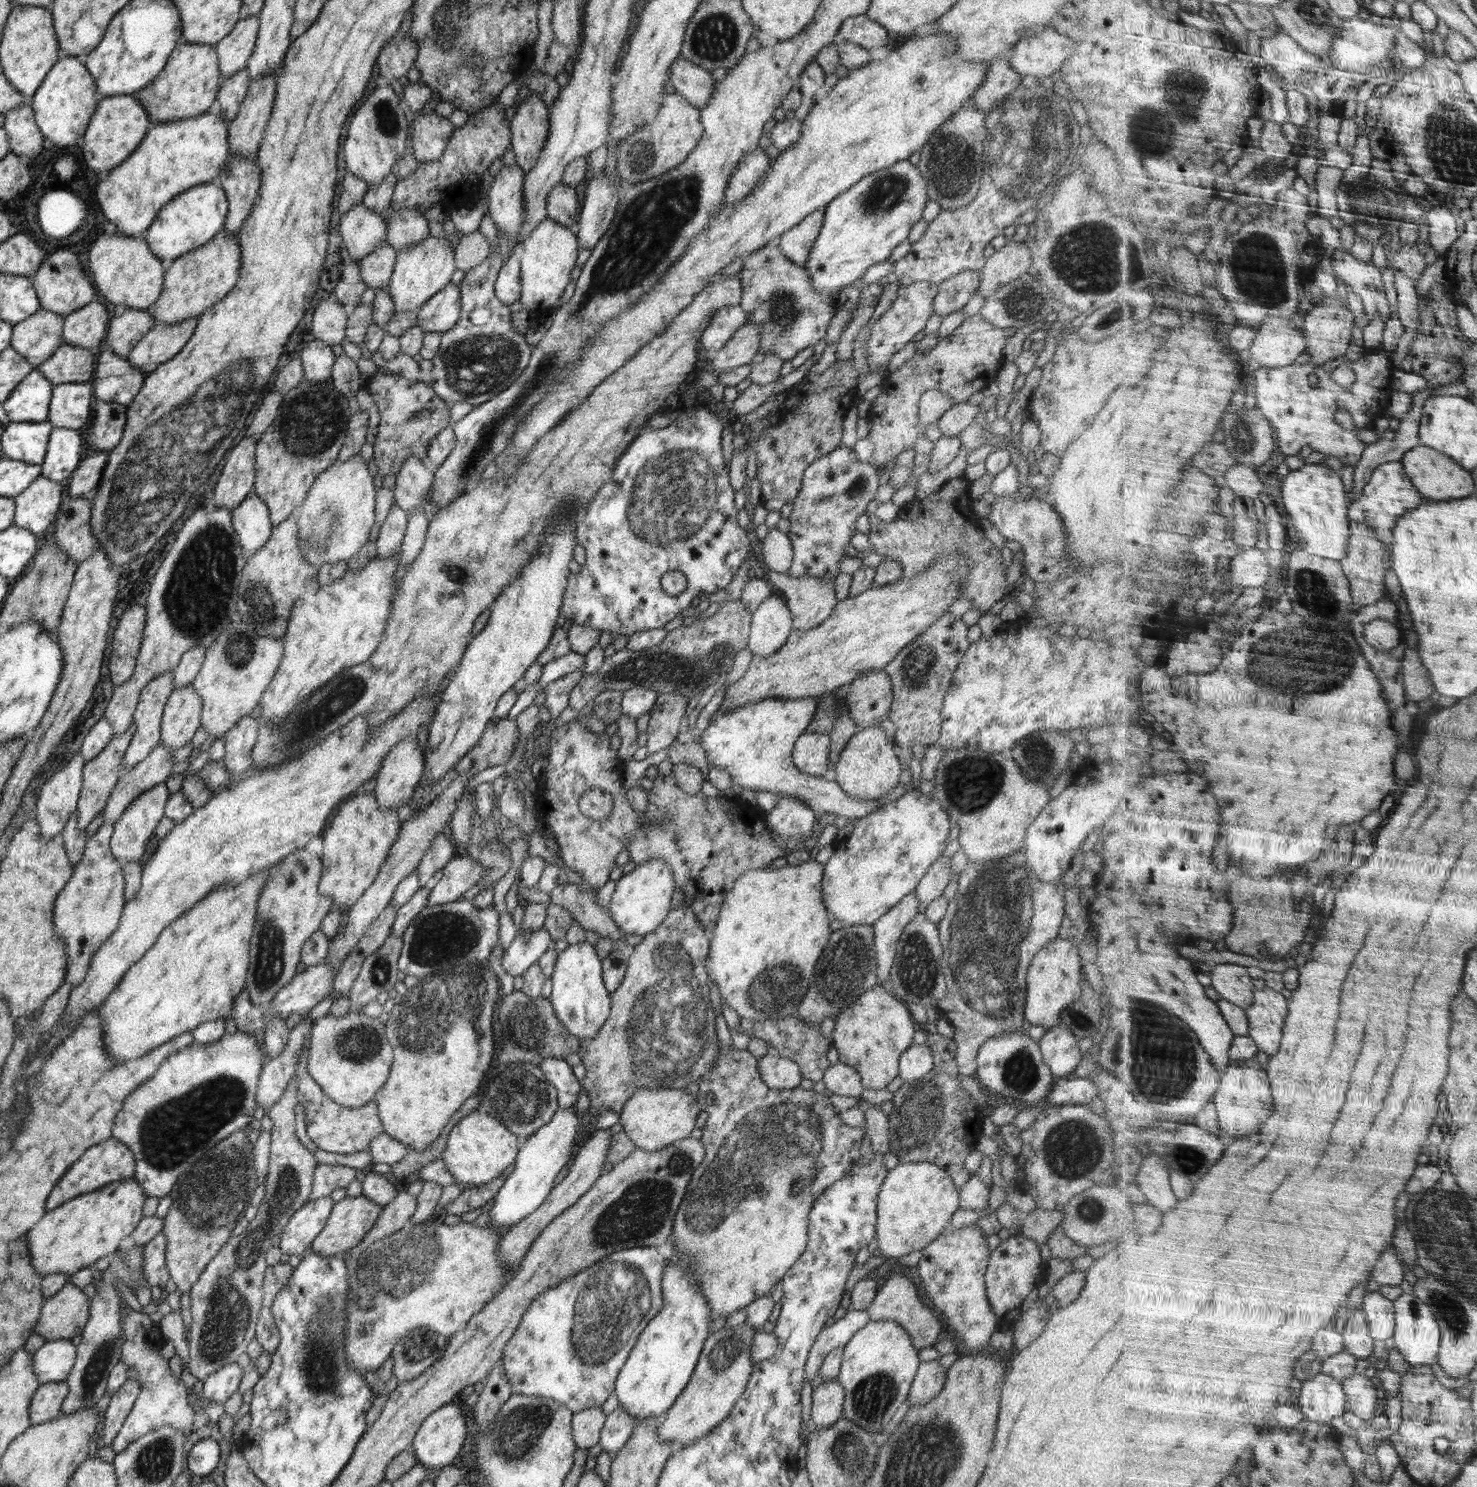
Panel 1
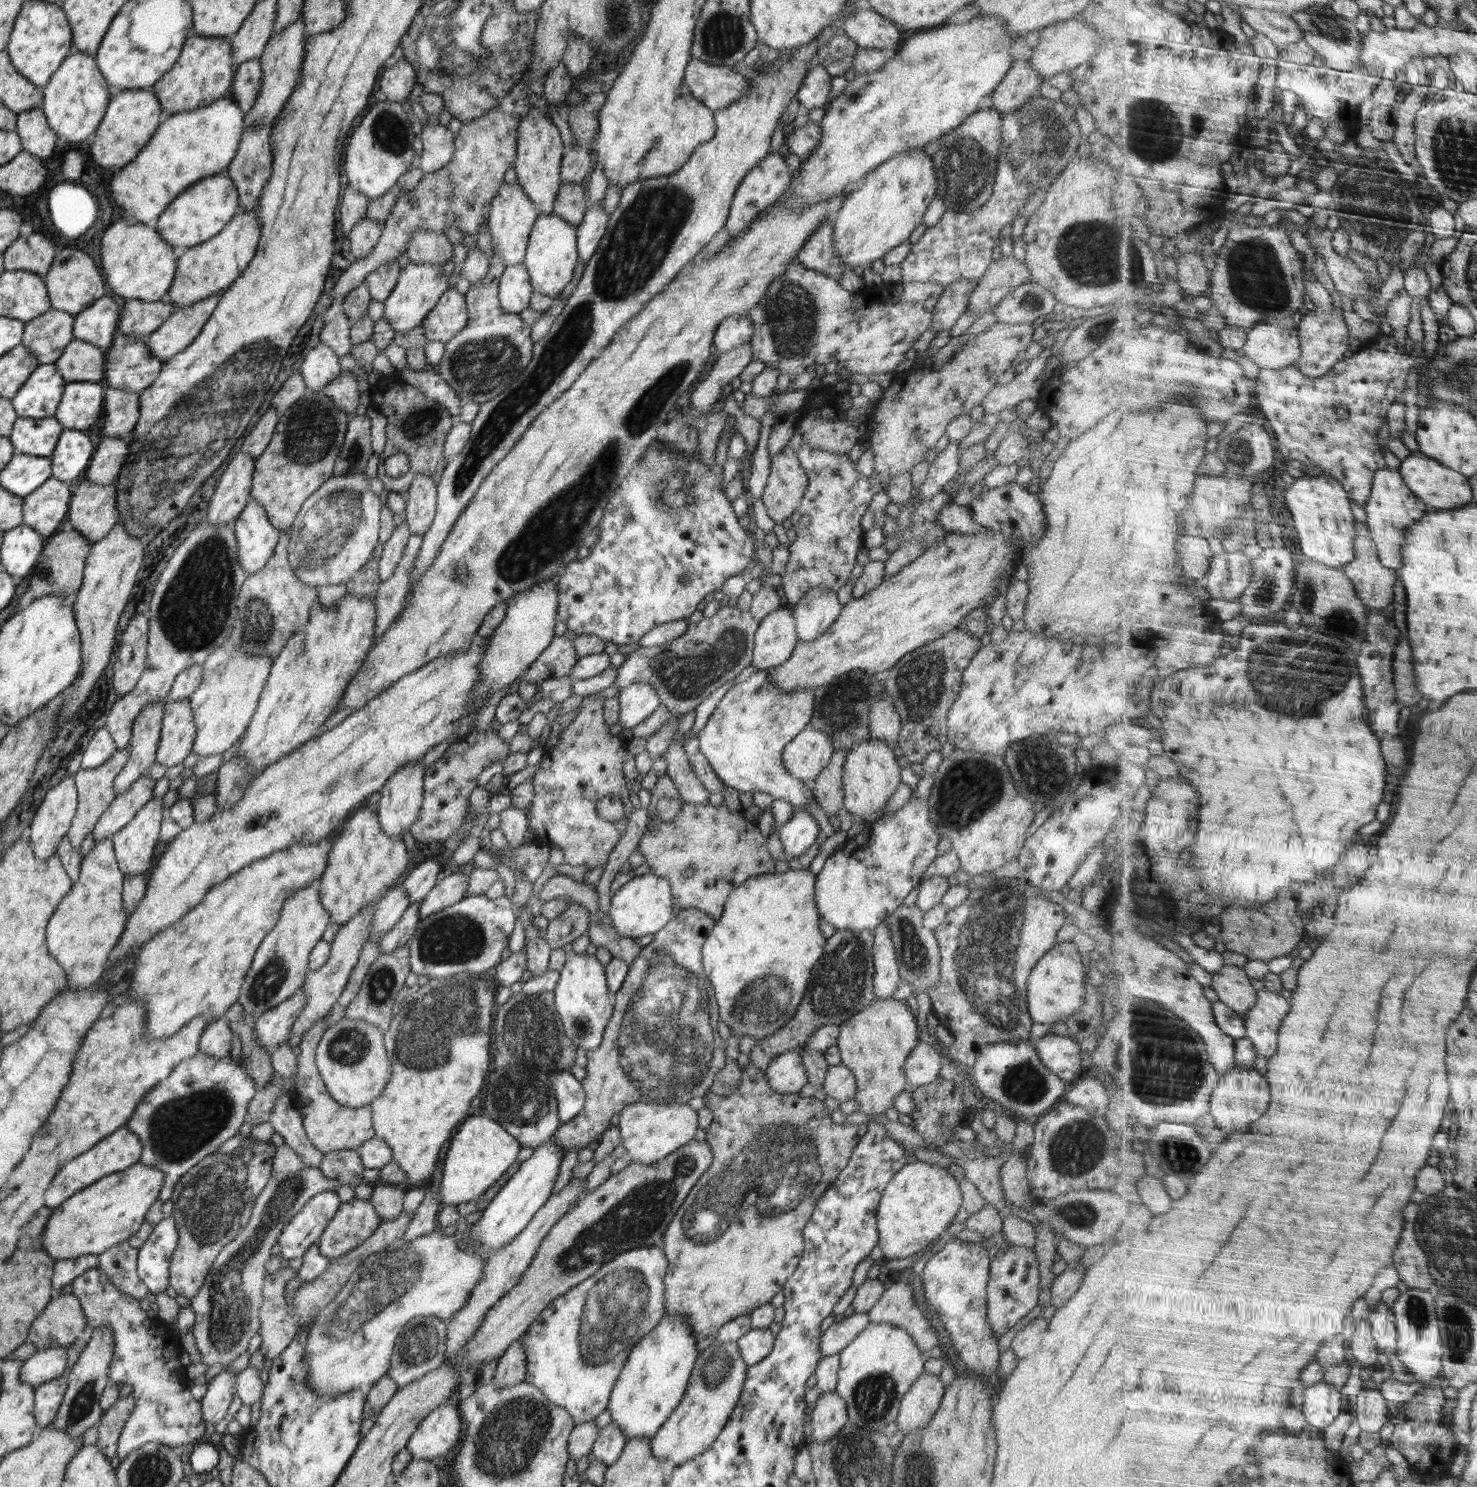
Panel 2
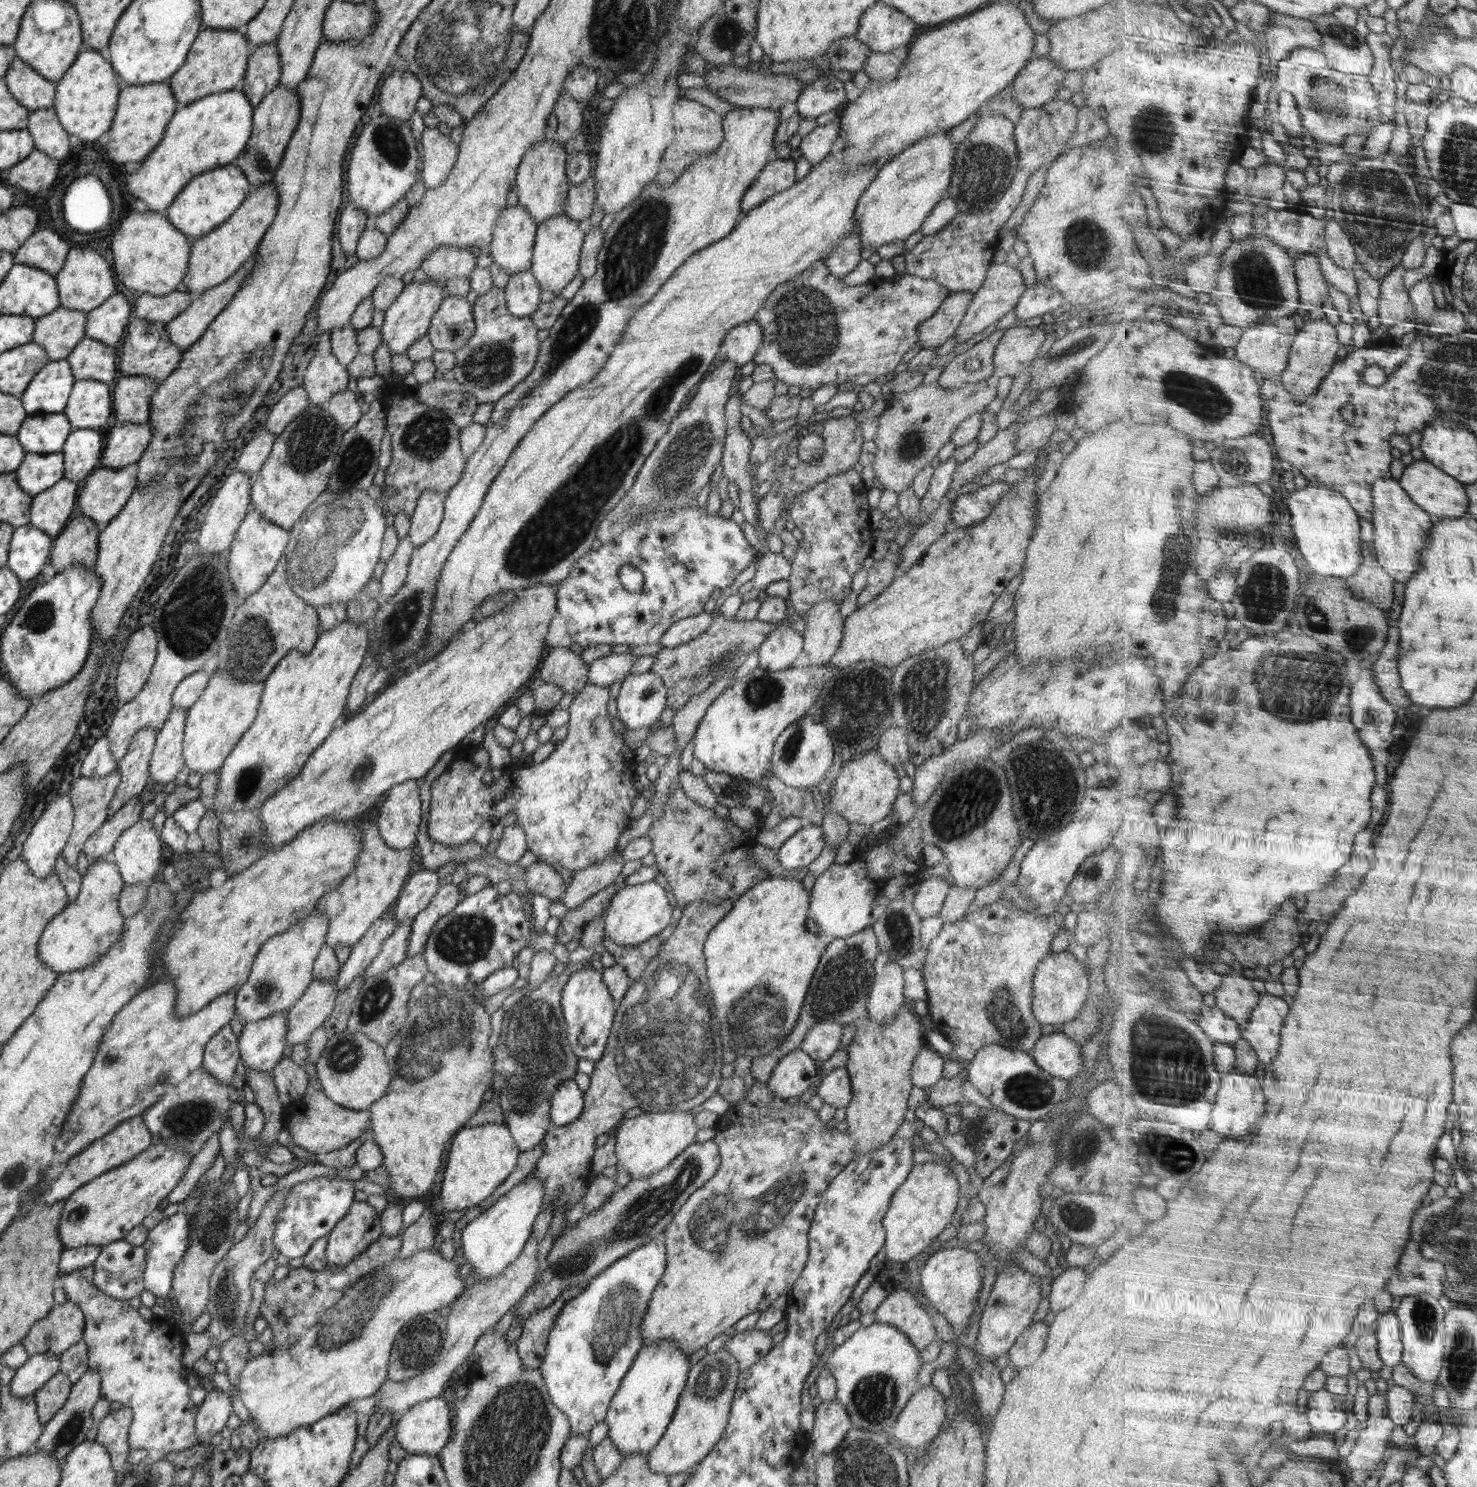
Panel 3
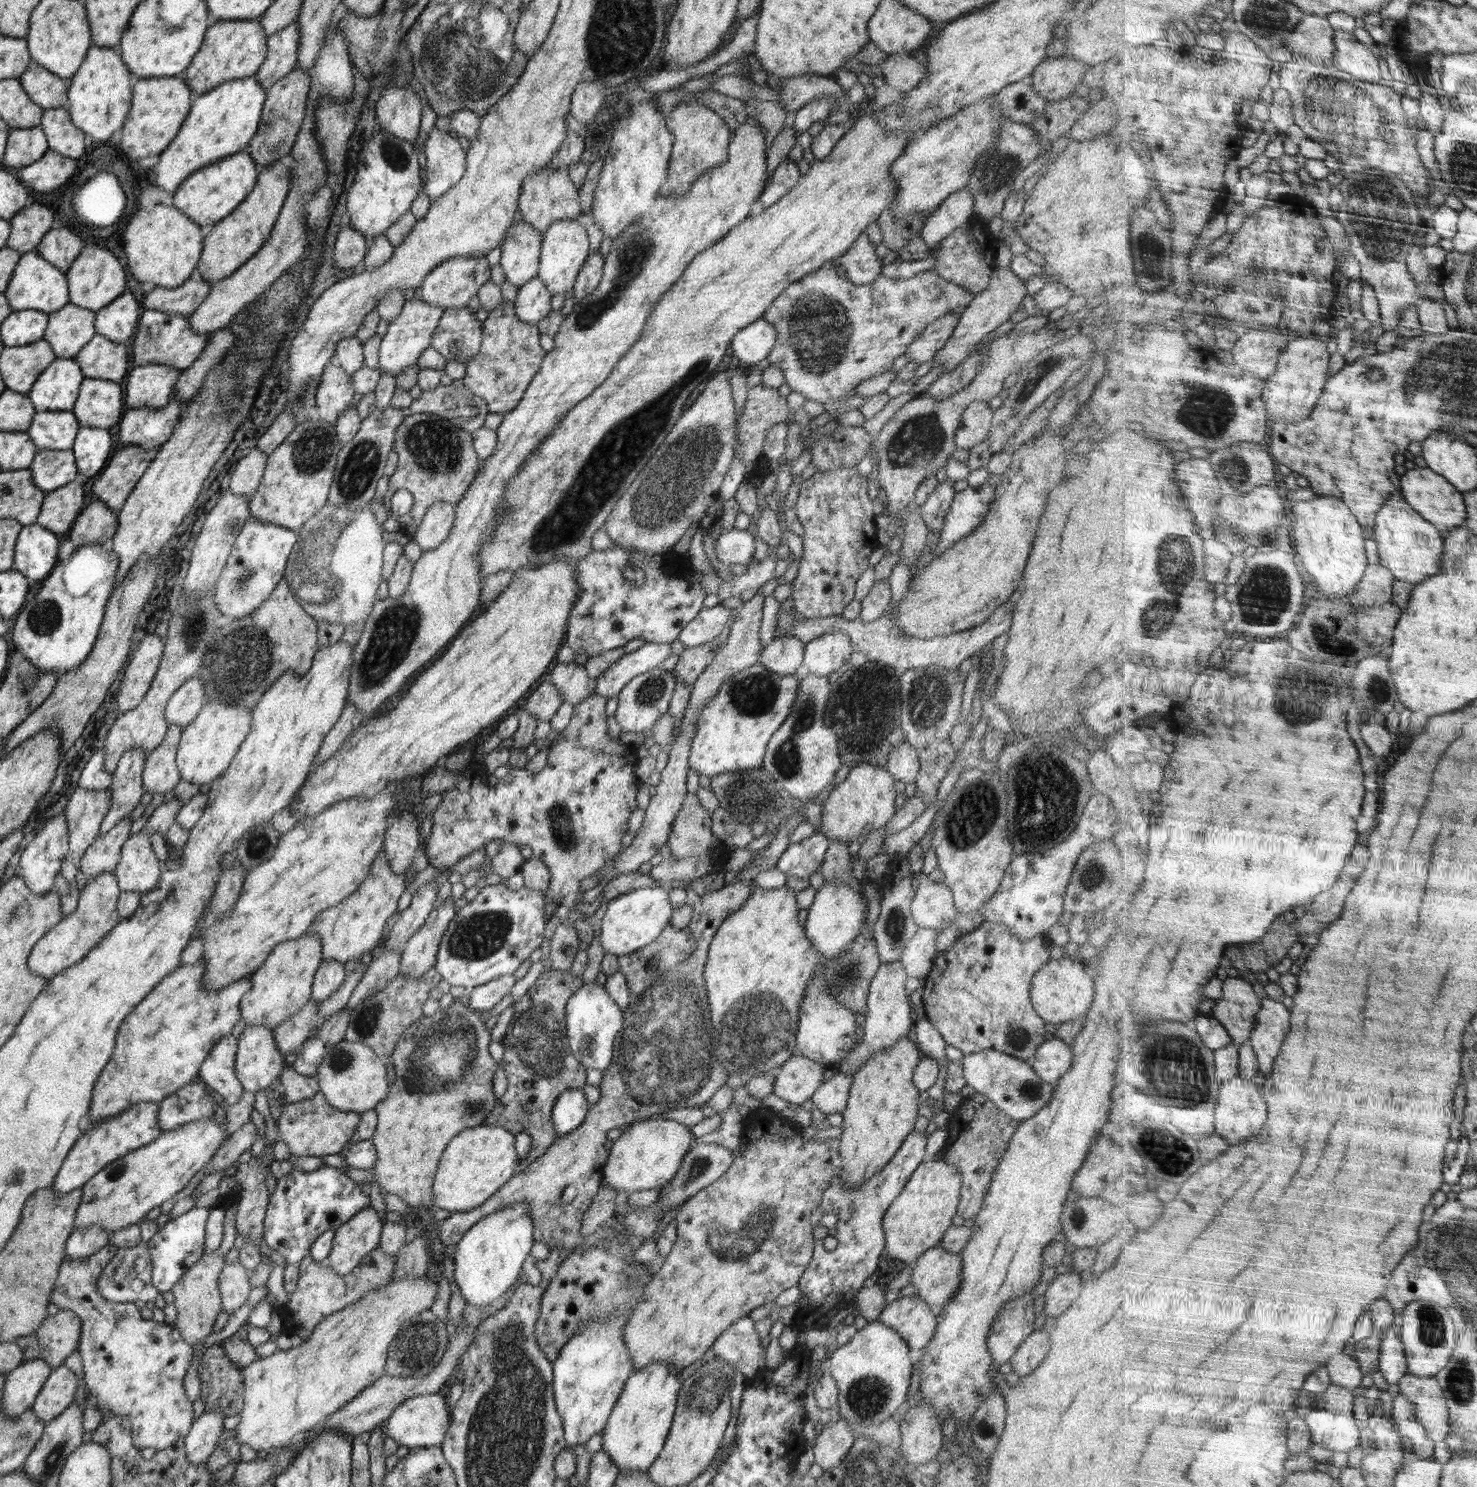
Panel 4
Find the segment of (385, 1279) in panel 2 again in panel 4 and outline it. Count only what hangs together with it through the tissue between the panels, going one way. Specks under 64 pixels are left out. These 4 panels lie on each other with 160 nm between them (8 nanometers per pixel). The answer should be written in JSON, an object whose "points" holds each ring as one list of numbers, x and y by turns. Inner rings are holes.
{"points":[[433,1271,426,1277,405,1276,393,1278,385,1287,380,1287,370,1294,359,1298,321,1320,311,1335,296,1348,276,1351,250,1363,242,1370,243,1407,239,1412,240,1422,231,1432,239,1444,248,1444,256,1451,270,1453,294,1446,301,1442,306,1433,323,1426,331,1414,345,1406,374,1381,385,1376,385,1364,389,1346,398,1334,401,1323,415,1314,429,1310,438,1292,438,1278]]}

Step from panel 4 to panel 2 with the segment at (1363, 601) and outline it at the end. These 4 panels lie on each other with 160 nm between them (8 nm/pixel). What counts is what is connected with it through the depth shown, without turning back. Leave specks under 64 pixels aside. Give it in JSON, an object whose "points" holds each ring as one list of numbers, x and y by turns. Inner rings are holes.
{"points":[[1357,536,1357,559,1347,564,1346,573,1354,581,1357,593,1362,600,1373,610,1381,610,1390,606,1395,601,1395,586,1400,581,1400,576,1396,569,1388,568,1381,559,1377,542,1370,536]]}

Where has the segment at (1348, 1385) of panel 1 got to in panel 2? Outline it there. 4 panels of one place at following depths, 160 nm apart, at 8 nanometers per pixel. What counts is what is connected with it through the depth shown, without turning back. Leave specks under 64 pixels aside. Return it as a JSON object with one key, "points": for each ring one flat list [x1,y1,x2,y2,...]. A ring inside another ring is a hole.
{"points":[[1380,1388,1364,1389,1357,1402,1357,1420,1368,1432,1380,1432,1388,1424,1389,1400]]}

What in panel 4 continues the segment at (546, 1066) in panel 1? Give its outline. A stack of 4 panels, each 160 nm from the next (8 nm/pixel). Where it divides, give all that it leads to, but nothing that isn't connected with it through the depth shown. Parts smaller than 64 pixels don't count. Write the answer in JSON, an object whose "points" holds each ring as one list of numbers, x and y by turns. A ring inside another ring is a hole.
{"points":[[568,1089,562,1092,551,1113,553,1128,557,1136,566,1136,580,1128,590,1108,584,1092,580,1089]]}

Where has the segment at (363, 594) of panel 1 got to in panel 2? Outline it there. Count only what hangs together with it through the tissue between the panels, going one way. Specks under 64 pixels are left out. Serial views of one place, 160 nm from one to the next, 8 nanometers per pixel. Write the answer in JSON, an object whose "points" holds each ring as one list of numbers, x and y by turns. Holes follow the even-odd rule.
{"points":[[347,592,337,602,336,608,314,606,306,628,294,632,278,657,273,660,266,686,262,690,256,710,245,731,246,737,242,740,238,752,238,756,246,760,248,769,255,772,251,776,252,779,270,764,276,764,278,760,297,751,305,742,316,738,314,736,320,730,320,726,336,712,348,684,353,682,354,676,358,674,358,669,366,661,372,647,376,621,375,599]]}

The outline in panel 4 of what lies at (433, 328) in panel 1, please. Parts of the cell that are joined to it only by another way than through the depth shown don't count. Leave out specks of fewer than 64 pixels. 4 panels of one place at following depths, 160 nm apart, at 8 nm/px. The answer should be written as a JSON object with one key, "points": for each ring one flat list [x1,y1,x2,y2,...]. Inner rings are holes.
{"points":[[469,308,446,309,431,338,435,348,447,361,467,363,481,347,482,323]]}

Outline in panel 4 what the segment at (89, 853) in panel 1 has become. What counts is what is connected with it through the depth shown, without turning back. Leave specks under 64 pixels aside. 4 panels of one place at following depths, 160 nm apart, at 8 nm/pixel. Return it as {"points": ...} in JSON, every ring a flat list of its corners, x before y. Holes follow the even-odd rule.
{"points":[[103,872,89,879,85,886,79,892,76,910,62,917,60,922,32,947,32,954,28,955,27,962,32,972,47,979,59,975,69,966,82,960,83,956,86,956,86,953,90,952,119,923,121,916,117,911,117,902,122,890,118,886,115,874]]}

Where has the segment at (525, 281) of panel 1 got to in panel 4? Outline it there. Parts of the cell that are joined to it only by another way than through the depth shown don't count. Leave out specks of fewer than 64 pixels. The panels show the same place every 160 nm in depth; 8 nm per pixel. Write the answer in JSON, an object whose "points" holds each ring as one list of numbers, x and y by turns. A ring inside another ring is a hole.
{"points":[[577,220,554,221,541,236,540,270,537,278,553,295,570,293,590,250,587,230]]}

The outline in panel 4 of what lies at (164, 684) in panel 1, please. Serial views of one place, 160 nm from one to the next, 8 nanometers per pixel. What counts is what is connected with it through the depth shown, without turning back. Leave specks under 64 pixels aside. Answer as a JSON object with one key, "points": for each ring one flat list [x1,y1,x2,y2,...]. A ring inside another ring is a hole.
{"points":[[128,750,119,760,116,770,112,773,109,786,112,804,101,822,99,834,106,834,120,820,129,816,140,803,143,789,143,771,147,756,142,750]]}

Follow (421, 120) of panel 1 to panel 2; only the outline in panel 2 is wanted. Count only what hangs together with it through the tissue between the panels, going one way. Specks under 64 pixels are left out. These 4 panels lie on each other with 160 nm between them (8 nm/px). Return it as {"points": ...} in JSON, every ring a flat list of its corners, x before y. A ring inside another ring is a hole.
{"points":[[429,122,422,129,424,152,417,158,417,165,423,174,442,170,454,158,454,135,447,126,439,122]]}

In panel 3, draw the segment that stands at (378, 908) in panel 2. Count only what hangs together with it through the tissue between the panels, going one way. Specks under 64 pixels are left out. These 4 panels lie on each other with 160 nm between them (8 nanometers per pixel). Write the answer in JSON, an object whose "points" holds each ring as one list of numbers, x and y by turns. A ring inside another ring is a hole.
{"points":[[393,908,382,913,378,920,366,930,356,944,351,946,350,955,342,965,335,981,337,994,345,991,348,984,352,984,356,977,362,976,370,963,378,956,382,943,390,936,397,927,397,920,394,918]]}

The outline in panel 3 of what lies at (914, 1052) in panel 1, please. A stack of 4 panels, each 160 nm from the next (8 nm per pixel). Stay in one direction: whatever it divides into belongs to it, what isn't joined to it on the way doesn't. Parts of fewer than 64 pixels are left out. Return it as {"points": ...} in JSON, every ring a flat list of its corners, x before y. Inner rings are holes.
{"points":[[925,1045,918,1051,911,1066,911,1079,920,1088,934,1086,942,1078,942,1065,945,1056]]}

